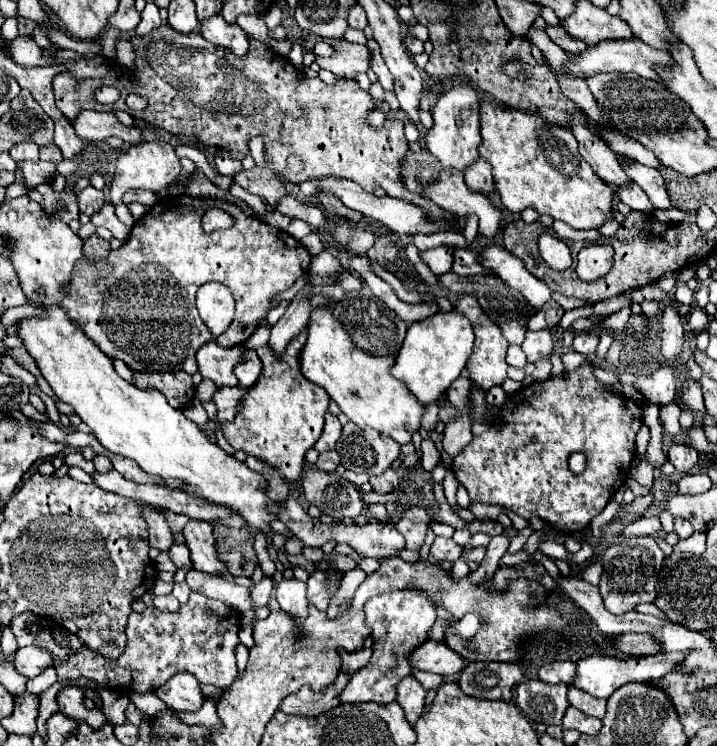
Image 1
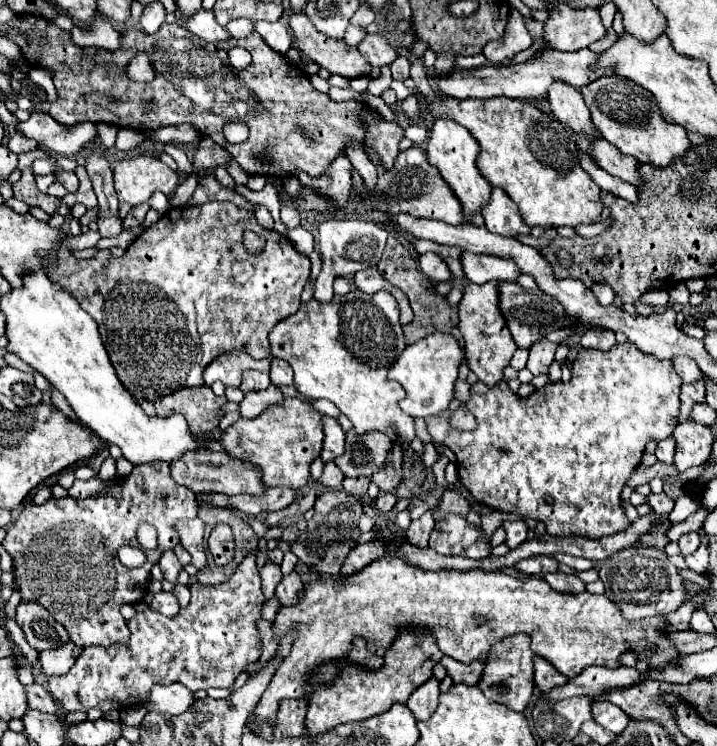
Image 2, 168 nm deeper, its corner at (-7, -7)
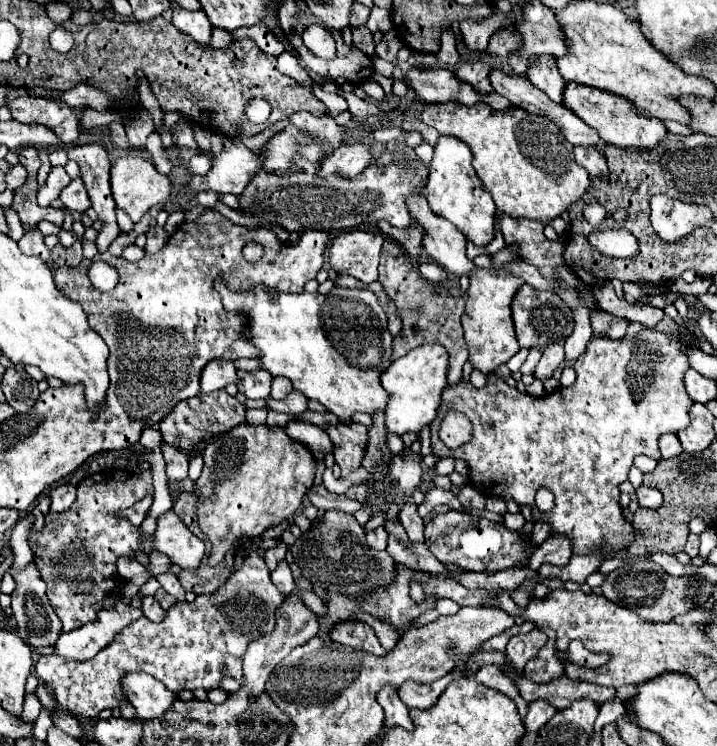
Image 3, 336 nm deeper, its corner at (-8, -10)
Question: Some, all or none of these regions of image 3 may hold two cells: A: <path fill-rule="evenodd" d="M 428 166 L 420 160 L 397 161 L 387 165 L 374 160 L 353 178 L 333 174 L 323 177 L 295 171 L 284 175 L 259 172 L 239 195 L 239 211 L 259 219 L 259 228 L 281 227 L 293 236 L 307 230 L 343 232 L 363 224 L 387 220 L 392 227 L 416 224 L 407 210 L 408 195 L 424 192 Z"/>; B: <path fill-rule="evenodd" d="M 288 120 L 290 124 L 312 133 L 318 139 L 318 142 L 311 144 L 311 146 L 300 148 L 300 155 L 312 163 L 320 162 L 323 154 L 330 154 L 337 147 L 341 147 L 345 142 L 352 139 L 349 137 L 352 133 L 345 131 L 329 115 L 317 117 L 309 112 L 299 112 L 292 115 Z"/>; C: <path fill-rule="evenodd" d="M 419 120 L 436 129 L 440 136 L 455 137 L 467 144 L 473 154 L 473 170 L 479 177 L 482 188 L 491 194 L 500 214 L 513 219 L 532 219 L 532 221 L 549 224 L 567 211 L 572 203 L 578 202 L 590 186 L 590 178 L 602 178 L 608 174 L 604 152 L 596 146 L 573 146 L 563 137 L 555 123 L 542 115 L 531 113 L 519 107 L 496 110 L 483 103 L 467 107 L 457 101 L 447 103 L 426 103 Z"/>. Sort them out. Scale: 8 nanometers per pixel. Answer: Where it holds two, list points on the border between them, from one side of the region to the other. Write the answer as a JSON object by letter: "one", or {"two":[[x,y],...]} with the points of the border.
{"A":"one","B":"one","C":{"two":[[573,146],[574,160],[590,177]]}}

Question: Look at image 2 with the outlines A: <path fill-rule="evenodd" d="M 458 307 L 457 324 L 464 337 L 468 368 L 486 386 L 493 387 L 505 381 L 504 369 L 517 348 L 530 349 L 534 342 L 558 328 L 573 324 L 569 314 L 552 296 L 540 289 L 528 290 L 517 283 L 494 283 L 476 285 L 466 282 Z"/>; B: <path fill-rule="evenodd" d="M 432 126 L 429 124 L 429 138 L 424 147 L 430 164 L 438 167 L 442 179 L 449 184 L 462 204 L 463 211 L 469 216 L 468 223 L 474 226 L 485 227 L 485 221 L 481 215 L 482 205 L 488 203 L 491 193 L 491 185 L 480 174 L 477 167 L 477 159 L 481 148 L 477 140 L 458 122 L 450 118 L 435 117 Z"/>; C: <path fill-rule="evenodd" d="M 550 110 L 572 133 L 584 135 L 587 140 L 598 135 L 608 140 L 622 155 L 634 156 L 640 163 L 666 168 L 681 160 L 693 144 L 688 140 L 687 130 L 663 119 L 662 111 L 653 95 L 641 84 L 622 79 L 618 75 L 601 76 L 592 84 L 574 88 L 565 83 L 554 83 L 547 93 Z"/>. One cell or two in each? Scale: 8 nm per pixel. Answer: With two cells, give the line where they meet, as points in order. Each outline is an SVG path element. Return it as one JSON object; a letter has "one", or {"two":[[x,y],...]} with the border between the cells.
{"A":{"two":[[498,283],[498,309],[517,347]]},"B":"one","C":{"two":[[579,89],[578,91],[590,112],[590,119],[599,134]]}}

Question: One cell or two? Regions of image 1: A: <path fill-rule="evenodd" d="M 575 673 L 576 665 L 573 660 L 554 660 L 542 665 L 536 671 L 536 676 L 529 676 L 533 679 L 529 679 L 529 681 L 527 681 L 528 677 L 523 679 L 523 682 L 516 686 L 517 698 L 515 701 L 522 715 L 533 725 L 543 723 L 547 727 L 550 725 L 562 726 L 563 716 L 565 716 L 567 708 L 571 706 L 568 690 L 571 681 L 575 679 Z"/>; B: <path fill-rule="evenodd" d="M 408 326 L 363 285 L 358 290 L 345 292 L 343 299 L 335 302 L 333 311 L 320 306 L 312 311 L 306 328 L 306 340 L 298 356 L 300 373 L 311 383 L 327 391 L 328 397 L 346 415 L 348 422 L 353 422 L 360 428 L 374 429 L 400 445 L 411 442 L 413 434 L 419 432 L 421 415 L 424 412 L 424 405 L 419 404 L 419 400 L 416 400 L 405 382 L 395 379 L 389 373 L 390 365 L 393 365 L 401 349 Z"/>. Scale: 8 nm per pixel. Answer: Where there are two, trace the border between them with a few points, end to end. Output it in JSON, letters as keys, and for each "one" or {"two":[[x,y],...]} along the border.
{"A":{"two":[[536,675],[544,682],[565,682],[570,685]]},"B":"one"}

